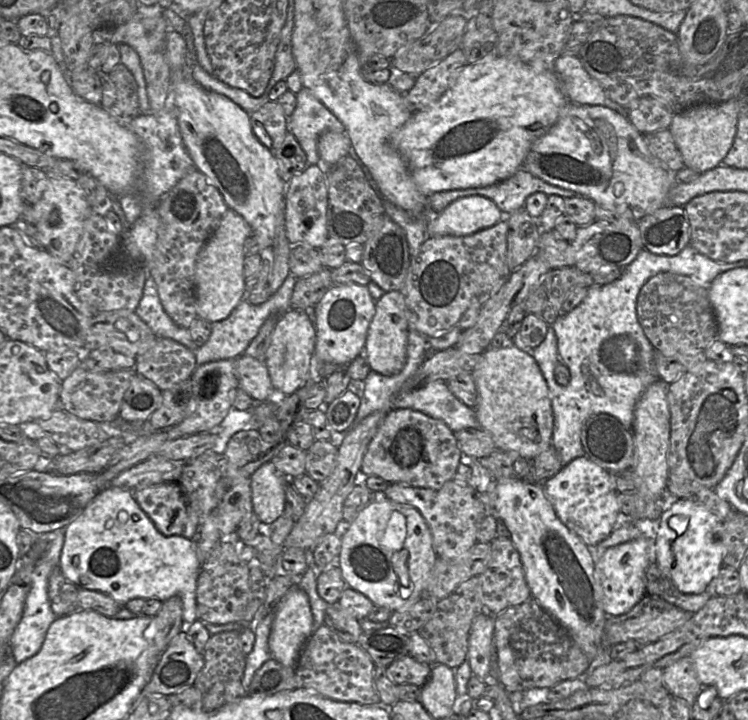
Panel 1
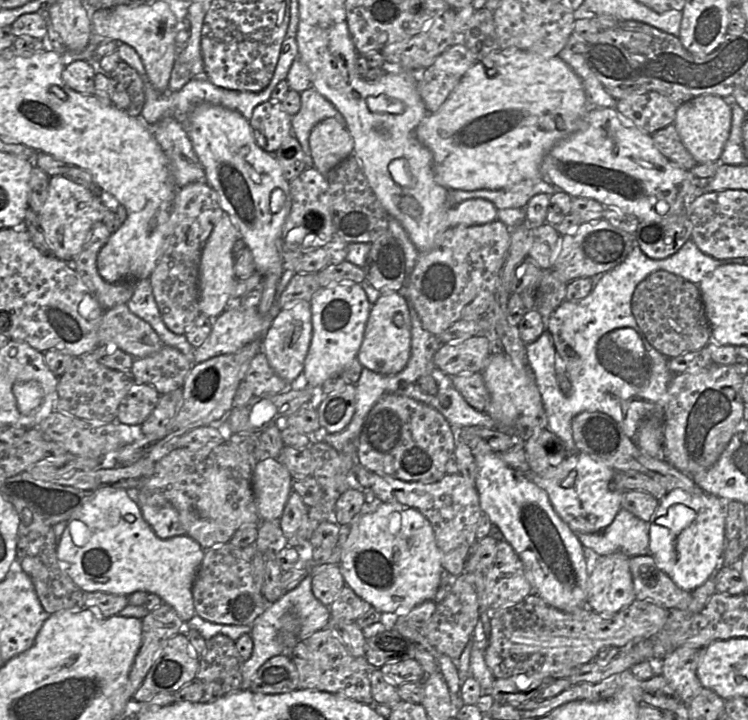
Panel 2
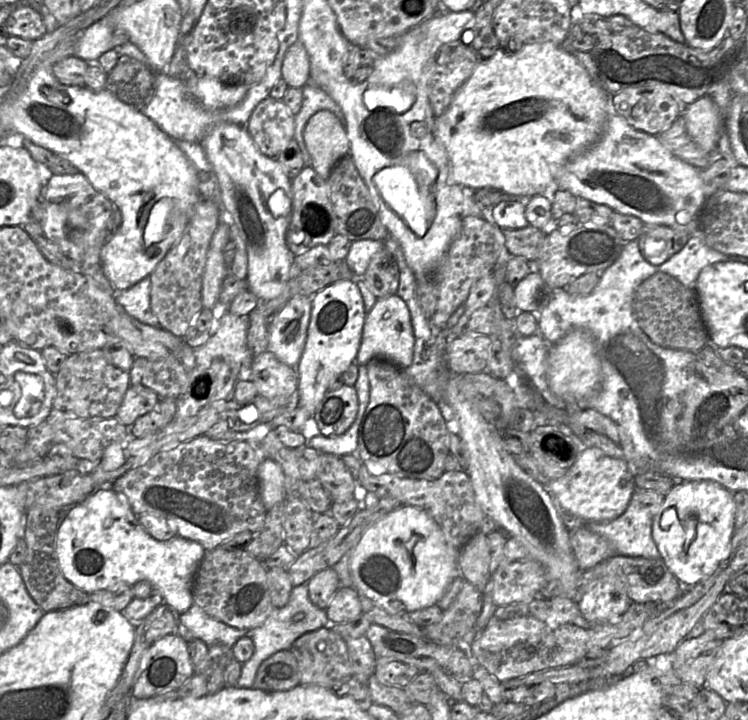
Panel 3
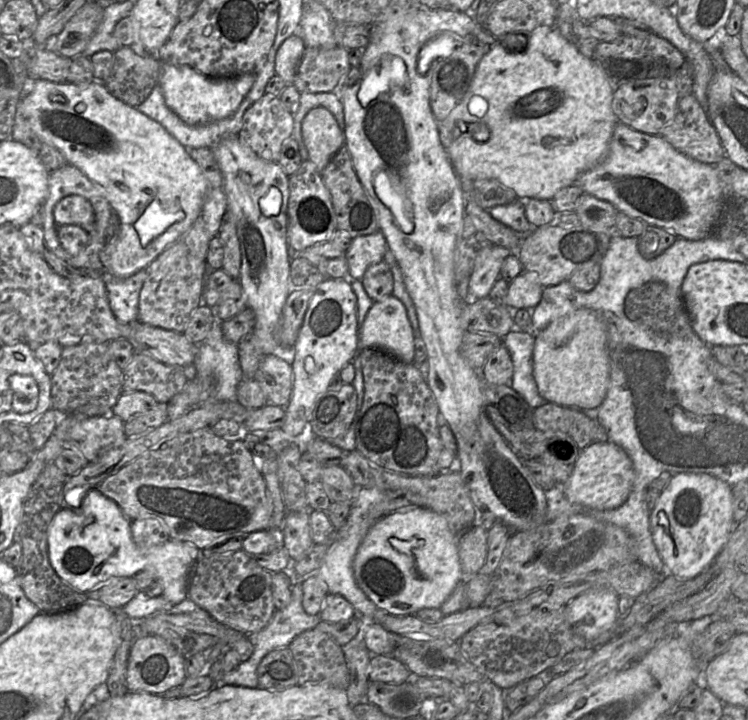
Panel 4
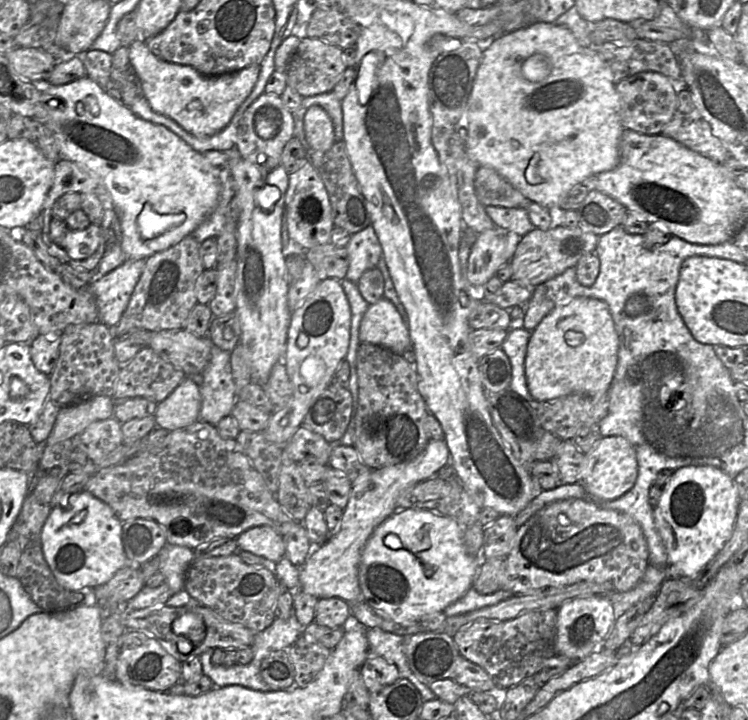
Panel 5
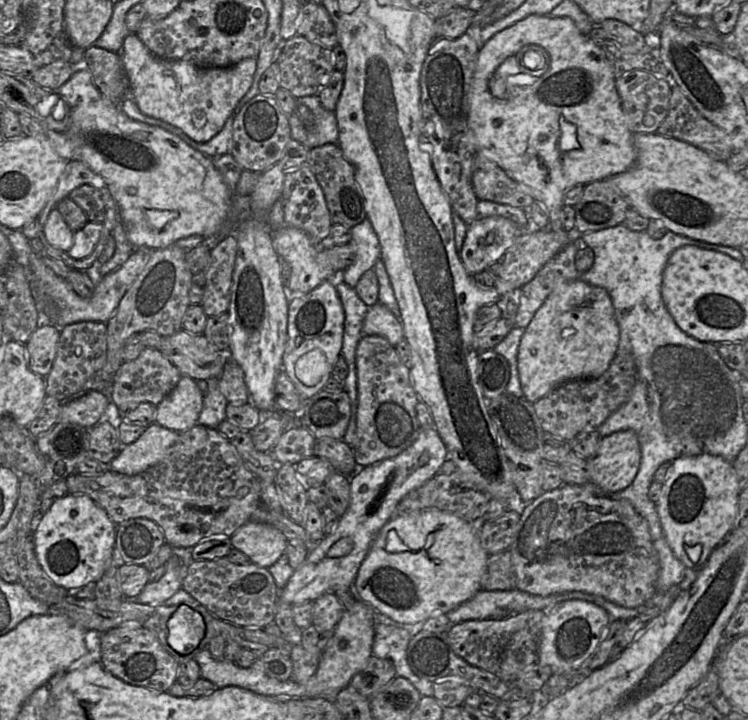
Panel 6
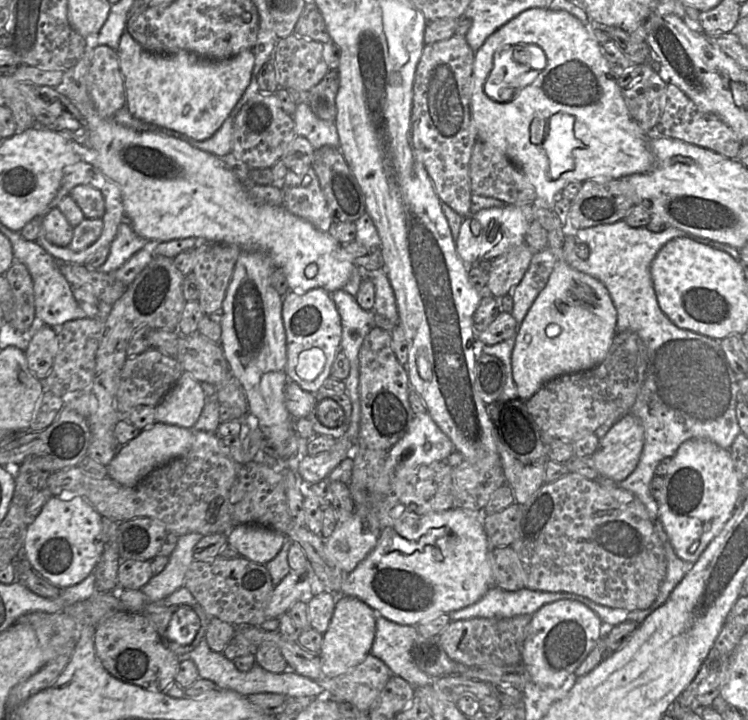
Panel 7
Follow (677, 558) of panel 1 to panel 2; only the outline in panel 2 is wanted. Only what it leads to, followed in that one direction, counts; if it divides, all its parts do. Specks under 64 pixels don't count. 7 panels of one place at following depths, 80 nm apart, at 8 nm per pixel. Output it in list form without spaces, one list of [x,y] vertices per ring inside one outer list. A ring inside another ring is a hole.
[[[674,489],[659,500],[649,520],[649,547],[658,567],[681,589],[691,592],[719,568],[725,549],[726,502],[706,493]]]

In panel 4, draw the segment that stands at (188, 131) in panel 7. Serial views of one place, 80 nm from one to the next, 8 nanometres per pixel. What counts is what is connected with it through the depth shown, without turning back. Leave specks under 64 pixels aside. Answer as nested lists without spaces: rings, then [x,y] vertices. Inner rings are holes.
[[[161,62],[158,86],[162,90],[166,105],[185,123],[201,125],[231,116],[249,93],[255,80],[254,73],[211,78],[189,66]]]

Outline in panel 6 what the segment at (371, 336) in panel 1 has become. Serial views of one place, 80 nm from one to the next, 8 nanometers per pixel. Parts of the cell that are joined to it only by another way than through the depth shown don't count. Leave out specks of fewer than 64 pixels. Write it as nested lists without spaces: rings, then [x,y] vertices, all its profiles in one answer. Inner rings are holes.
[[[381,303],[370,307],[364,320],[363,335],[384,337],[394,347],[405,339],[402,322]]]

